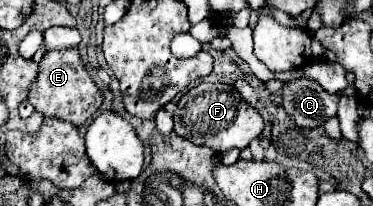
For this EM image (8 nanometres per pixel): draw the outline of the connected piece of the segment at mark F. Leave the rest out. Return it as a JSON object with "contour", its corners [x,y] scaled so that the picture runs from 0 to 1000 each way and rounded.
{"contour":[[[531,408],[477,485],[466,544],[466,631],[515,699],[563,709],[579,738],[611,718],[660,718],[670,680],[692,670],[708,621],[702,563],[665,515],[649,466],[611,408]]]}

